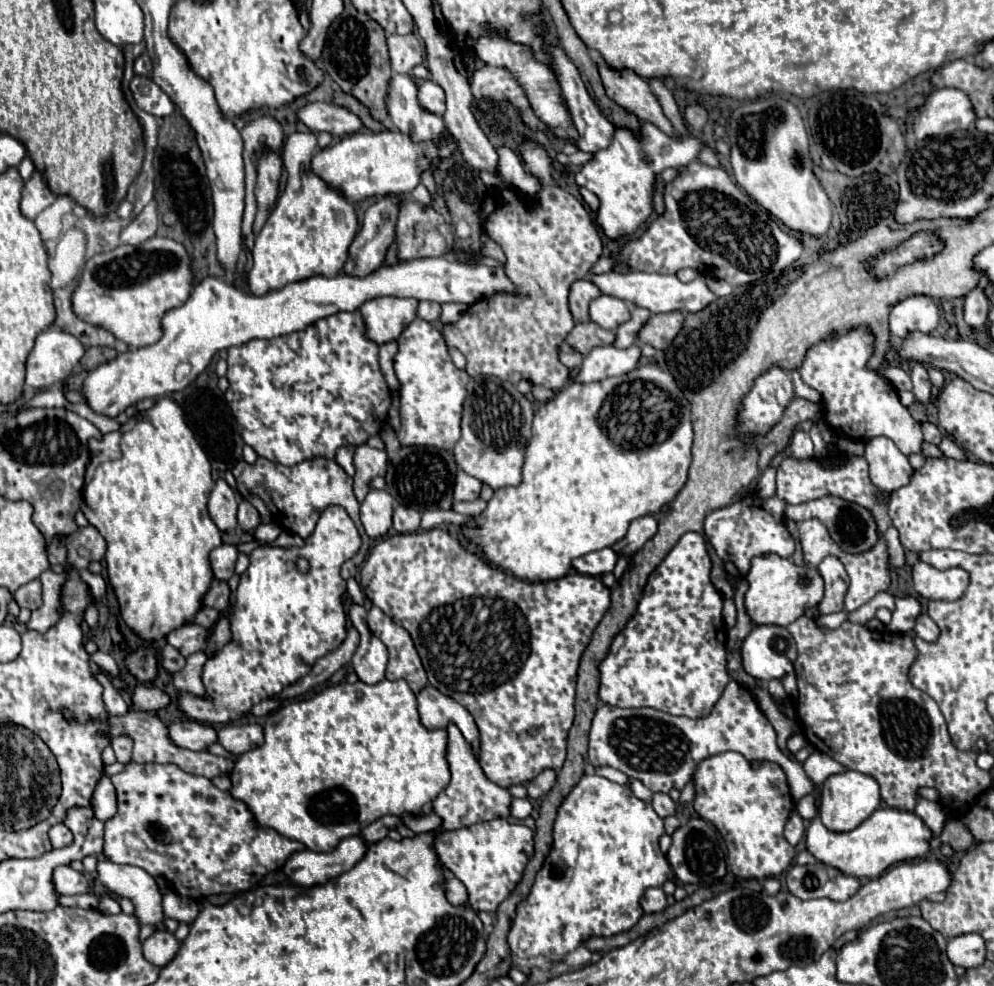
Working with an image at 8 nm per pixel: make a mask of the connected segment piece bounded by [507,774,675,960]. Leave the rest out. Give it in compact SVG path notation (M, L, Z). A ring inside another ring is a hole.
M585 774L581 778L581 782L571 790L571 794L563 800L563 804L559 806L559 812L557 812L557 820L555 820L555 832L553 832L553 848L549 852L549 856L545 858L541 870L537 872L537 878L535 878L535 884L531 888L531 894L517 906L517 916L513 920L513 926L509 930L509 936L507 936L507 942L511 946L511 952L517 956L517 958L531 958L531 956L547 956L547 958L563 958L567 952L575 950L577 946L581 946L587 938L591 936L615 936L619 932L625 932L629 930L641 916L643 916L643 910L639 906L639 898L643 896L643 892L651 886L663 886L663 882L671 880L675 874L669 866L669 860L667 856L659 850L659 836L665 834L665 828L663 828L663 818L659 818L653 810L651 804L639 800L629 786L621 786L621 784L615 784L603 776L597 776L597 774Z

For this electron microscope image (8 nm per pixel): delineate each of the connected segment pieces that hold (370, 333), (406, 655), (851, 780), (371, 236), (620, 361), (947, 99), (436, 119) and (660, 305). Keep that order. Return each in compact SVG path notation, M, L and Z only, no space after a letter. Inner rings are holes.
M371 298L361 306L367 338L377 344L397 340L401 336L401 330L405 330L405 326L409 326L409 322L417 316L417 306L419 300L415 298Z
M371 608L367 616L369 630L387 646L389 650L389 666L387 666L387 680L403 678L413 692L419 692L427 686L425 668L421 658L413 646L409 632L397 626L383 610Z
M847 770L843 774L835 774L825 780L821 788L820 801L819 816L822 823L833 832L849 832L879 808L881 804L879 784L867 774Z
M387 194L367 208L363 226L349 248L345 274L363 278L383 264L385 252L395 238L393 222L397 222L397 194Z
M637 344L619 350L615 346L599 346L593 348L579 366L573 382L601 382L609 376L623 376L631 372L641 358L641 350Z
M941 88L931 92L923 106L911 110L909 122L917 140L937 134L967 130L975 122L975 110L969 96L957 88Z
M395 74L387 94L387 110L393 124L413 142L433 142L445 134L441 116L425 112L417 102L417 86L409 74Z
M607 272L607 274L589 274L589 280L607 296L621 298L629 304L647 308L651 314L661 314L661 312L673 312L673 310L683 310L683 312L699 312L703 310L709 302L715 300L715 294L707 288L705 278L697 276L693 282L683 284L677 276L669 274L649 274L649 272Z

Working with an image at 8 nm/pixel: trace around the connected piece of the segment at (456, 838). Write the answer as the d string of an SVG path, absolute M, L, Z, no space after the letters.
M499 818L451 832L441 832L435 838L435 850L443 866L447 866L467 888L469 904L477 912L485 910L495 914L497 906L521 880L521 874L533 856L533 832L525 824L511 824Z

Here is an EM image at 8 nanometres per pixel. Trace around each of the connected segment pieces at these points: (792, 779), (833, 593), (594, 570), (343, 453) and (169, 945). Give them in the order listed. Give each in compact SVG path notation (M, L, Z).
M735 680L727 684L717 706L713 706L711 714L705 718L691 720L687 716L671 716L653 708L619 708L601 704L597 708L593 726L589 732L591 756L589 762L595 768L611 766L627 774L629 778L641 780L651 792L669 792L671 788L683 790L683 786L691 780L697 764L709 756L733 750L743 754L747 760L769 760L785 768L789 788L795 800L801 800L809 790L813 790L813 782L807 776L791 776L793 760L781 754L775 742L775 730L759 710L753 694L741 688Z
M827 556L817 566L825 582L825 598L819 604L819 614L831 614L843 610L843 596L847 592L847 572L839 558Z
M611 548L595 550L585 556L579 556L573 560L573 568L579 574L589 574L589 576L603 576L607 572L613 572L617 562L617 554Z
M341 446L339 450L337 450L337 454L335 454L335 462L349 474L349 476L353 476L355 474L355 468L353 468L353 450L355 450L355 446Z
M161 930L151 934L145 942L143 942L143 956L145 960L153 962L157 968L163 968L165 964L169 964L175 954L179 950L179 942L175 940L173 934Z

